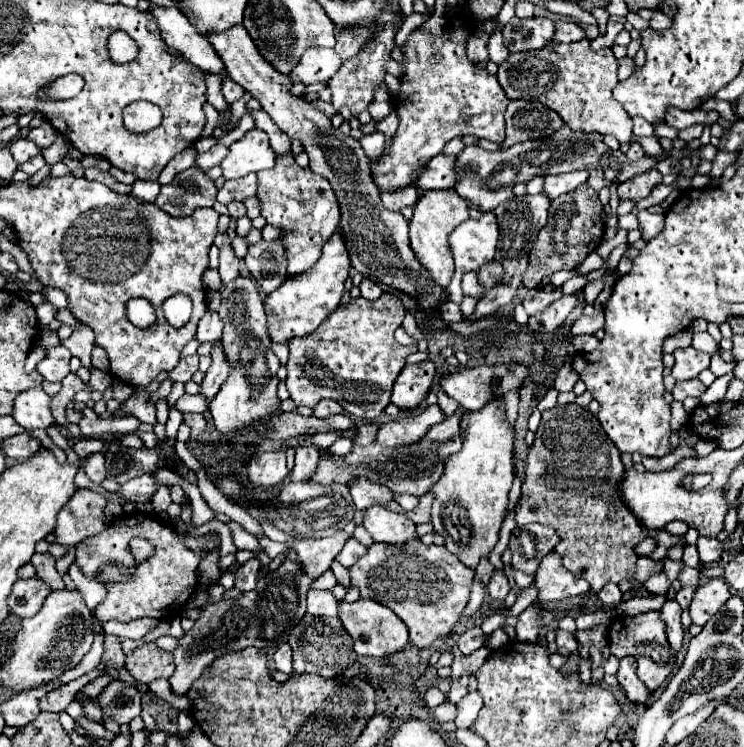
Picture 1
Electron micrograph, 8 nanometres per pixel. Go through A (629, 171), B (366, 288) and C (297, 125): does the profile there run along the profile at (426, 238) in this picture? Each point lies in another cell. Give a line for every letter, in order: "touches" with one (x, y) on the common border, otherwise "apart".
A: touches (460, 195)
B: apart
C: touches (420, 262)

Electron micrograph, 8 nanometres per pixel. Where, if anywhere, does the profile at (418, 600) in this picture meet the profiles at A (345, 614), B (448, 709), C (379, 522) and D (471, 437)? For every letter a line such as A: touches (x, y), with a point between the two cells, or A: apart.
A: touches (392, 611)
B: apart
C: touches (396, 544)
D: touches (458, 558)

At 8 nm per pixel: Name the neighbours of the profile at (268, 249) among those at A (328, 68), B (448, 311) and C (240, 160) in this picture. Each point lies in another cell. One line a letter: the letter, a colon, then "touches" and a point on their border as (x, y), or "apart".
A: apart
B: apart
C: apart

